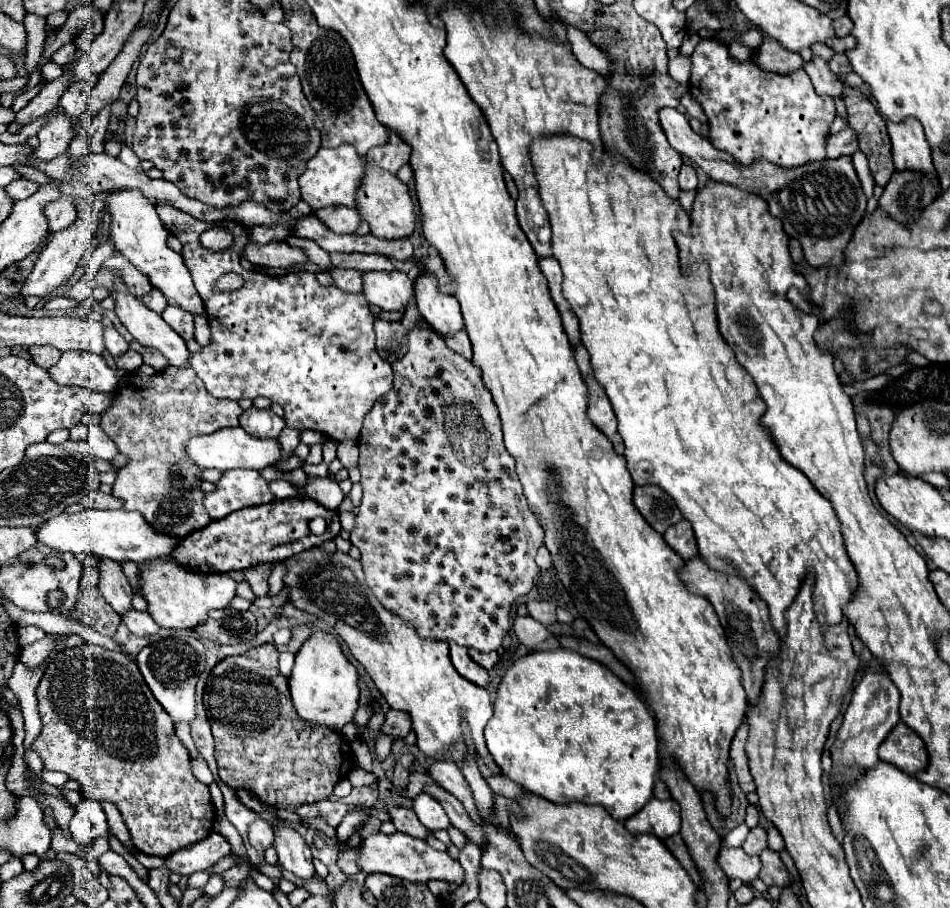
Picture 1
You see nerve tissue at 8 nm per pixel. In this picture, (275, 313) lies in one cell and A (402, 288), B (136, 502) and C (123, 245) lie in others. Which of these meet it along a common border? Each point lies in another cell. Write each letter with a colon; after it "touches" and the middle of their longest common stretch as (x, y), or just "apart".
A: touches (366, 298)
B: touches (207, 389)
C: touches (193, 284)

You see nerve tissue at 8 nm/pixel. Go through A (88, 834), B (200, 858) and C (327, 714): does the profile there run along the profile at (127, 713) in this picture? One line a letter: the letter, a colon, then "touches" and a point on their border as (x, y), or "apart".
A: touches (92, 799)
B: touches (189, 845)
C: apart

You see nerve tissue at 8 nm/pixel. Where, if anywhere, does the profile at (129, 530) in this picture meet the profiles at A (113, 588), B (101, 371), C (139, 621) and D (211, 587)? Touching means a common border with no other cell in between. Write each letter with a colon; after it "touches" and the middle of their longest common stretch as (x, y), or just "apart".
A: touches (110, 558)
B: apart
C: apart
D: touches (154, 558)

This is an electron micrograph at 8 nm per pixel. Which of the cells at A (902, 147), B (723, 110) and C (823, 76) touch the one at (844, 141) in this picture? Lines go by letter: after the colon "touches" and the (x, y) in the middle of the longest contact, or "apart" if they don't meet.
A: apart
B: touches (825, 146)
C: apart

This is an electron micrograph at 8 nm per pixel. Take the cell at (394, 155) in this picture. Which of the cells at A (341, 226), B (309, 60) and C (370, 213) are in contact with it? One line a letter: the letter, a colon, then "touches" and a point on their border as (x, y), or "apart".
A: apart
B: touches (377, 145)
C: touches (378, 166)

